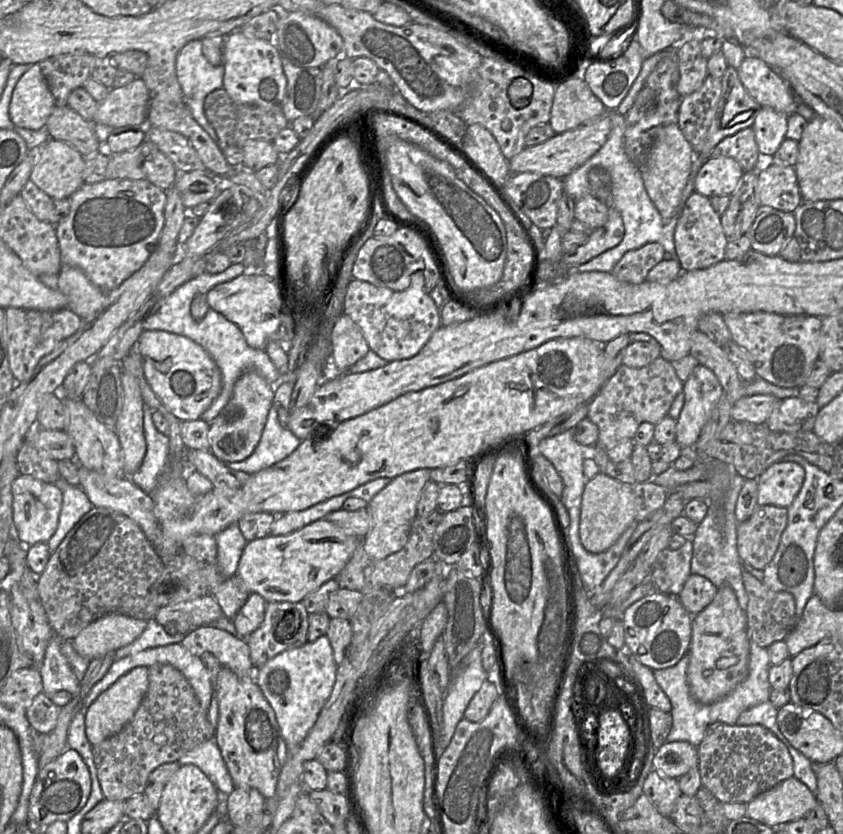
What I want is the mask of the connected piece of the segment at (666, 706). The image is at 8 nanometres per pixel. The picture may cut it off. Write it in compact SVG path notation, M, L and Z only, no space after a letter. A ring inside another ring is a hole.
M628 648L625 650L625 654L628 656L632 670L642 687L642 696L645 696L647 705L663 712L671 712L671 702L658 685L653 670L638 661Z

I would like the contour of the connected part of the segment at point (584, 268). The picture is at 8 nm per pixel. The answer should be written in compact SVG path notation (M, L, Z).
M613 112L613 127L603 146L585 163L574 169L568 176L562 179L563 190L574 201L591 194L588 173L595 167L607 170L611 176L611 198L613 206L618 210L624 225L624 237L621 242L590 261L577 266L577 272L610 272L619 262L622 256L647 243L657 242L663 246L665 251L675 256L674 232L678 216L664 219L650 199L641 177L639 167L626 154L624 147L624 116Z

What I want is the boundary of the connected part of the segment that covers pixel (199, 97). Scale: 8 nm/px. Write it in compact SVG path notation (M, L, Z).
M191 40L176 57L176 76L183 93L183 102L189 107L194 119L217 143L217 134L205 116L205 97L223 87L224 65L210 64L202 52L202 41Z

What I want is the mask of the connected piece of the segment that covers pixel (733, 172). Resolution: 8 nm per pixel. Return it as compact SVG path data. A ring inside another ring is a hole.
M711 156L699 169L694 190L708 198L731 196L738 188L743 173L743 168L735 159Z

